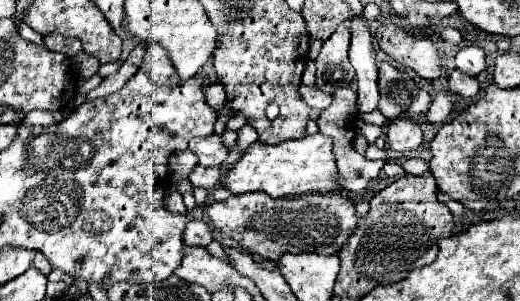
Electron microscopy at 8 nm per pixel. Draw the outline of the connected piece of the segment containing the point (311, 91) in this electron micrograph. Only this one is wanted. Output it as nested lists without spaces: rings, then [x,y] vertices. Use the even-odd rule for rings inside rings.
[[[299,86],[299,92],[301,92],[301,98],[305,100],[305,104],[309,108],[317,108],[317,110],[323,110],[327,104],[331,104],[331,96],[325,94],[325,92],[319,92],[317,88],[307,88],[307,86]]]

